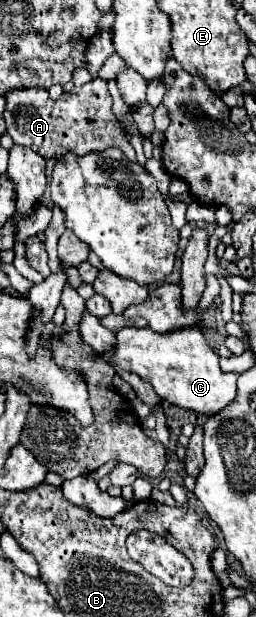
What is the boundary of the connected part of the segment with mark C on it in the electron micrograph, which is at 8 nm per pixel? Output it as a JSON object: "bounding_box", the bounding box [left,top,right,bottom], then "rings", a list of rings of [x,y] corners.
{"bounding_box":[102,326,238,416],"rings":[[[190,326],[170,334],[158,334],[150,328],[122,328],[116,332],[116,338],[114,350],[102,358],[114,368],[136,372],[142,380],[152,384],[162,400],[206,416],[220,412],[236,400],[238,374],[220,370],[218,354],[206,344],[200,328]]]}

